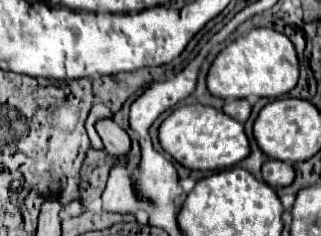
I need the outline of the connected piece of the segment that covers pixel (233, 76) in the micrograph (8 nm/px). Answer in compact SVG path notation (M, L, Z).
M254 28L246 36L236 38L230 46L226 46L212 62L208 76L206 76L206 86L210 94L218 98L246 98L250 94L258 98L280 98L288 94L298 82L298 58L294 44L280 32L270 30L270 28Z

